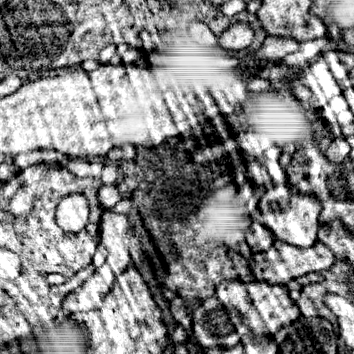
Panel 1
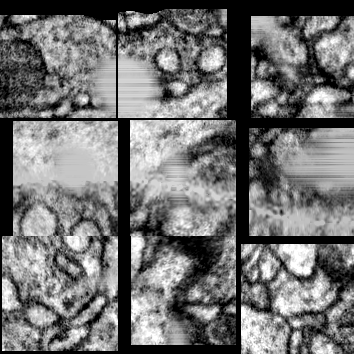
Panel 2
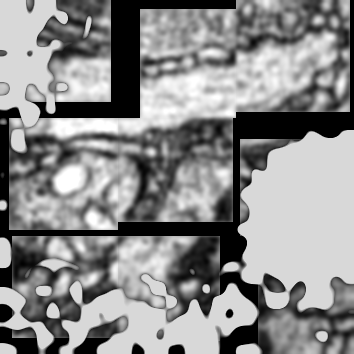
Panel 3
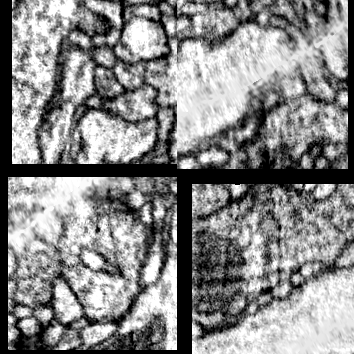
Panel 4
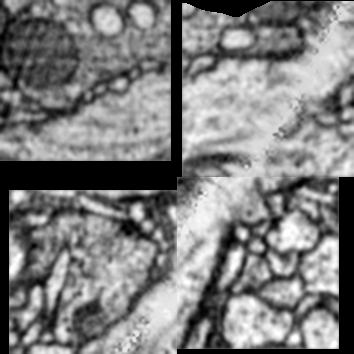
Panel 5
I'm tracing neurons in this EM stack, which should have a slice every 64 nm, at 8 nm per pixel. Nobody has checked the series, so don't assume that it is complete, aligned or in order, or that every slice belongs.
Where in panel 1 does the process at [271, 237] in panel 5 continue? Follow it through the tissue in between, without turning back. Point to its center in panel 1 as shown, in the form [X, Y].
[296, 223]

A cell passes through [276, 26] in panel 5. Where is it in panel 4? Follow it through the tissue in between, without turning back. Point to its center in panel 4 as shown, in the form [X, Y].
[230, 243]

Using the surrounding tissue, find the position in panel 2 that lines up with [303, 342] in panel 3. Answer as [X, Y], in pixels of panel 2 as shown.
[265, 342]

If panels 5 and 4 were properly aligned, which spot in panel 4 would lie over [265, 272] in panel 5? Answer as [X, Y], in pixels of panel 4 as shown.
[117, 87]

